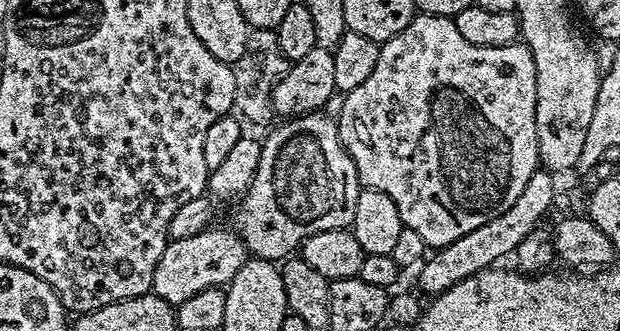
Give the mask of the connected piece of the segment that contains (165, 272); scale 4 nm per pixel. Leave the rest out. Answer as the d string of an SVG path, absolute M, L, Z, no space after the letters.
M205 229L189 239L173 239L162 253L154 269L151 294L162 297L162 301L173 305L202 293L202 289L224 287L242 269L244 260L249 258L248 249L240 241L240 236L228 231Z

